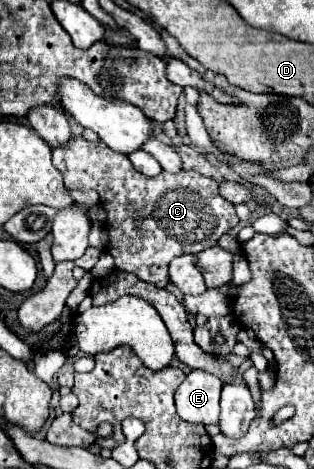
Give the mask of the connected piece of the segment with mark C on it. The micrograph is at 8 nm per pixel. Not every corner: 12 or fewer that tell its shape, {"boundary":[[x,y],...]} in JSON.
{"boundary":[[107,145],[53,149],[95,189],[119,271],[167,287],[169,263],[239,217],[195,171],[147,177]]}

